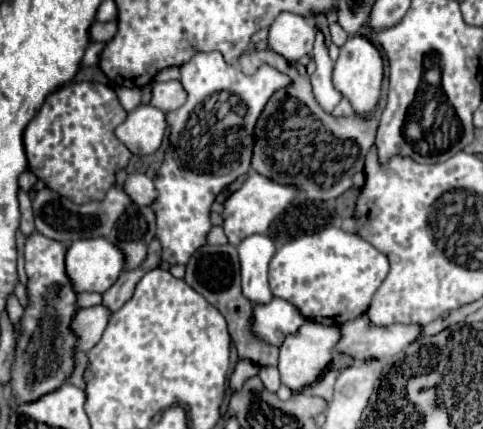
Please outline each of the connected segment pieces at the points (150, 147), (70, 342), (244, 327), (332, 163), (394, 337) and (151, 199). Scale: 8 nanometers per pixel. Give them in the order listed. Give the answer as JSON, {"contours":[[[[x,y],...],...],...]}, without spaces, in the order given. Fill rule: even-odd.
{"contours":[[[[140,104],[136,112],[128,112],[126,122],[116,128],[118,140],[136,156],[154,154],[164,140],[168,128],[166,114],[150,104]]],[[[38,232],[26,240],[24,256],[28,274],[28,306],[22,322],[16,326],[20,338],[12,368],[12,408],[20,402],[36,400],[36,396],[44,396],[44,392],[56,390],[72,374],[76,338],[70,330],[70,318],[78,306],[72,284],[64,272],[64,252],[64,244],[40,236]]],[[[226,244],[222,246],[222,250],[218,250],[218,246],[198,248],[186,264],[184,282],[222,312],[222,316],[228,322],[234,346],[238,350],[238,358],[250,360],[256,366],[276,366],[278,364],[278,348],[256,338],[252,332],[254,312],[252,312],[252,304],[244,300],[240,292],[240,260],[238,260],[238,252],[234,246]]],[[[246,52],[240,58],[240,66],[244,74],[254,74],[262,64],[268,64],[276,70],[280,70],[282,74],[286,74],[292,82],[286,88],[280,88],[270,102],[266,104],[266,108],[262,110],[256,128],[254,128],[254,154],[252,154],[252,164],[250,168],[256,170],[258,174],[278,182],[278,184],[286,184],[286,186],[298,186],[302,190],[302,194],[310,200],[334,200],[338,196],[342,196],[350,186],[352,186],[352,176],[364,168],[364,160],[368,156],[368,152],[374,146],[374,134],[376,134],[376,116],[372,116],[370,120],[362,120],[358,116],[348,116],[348,118],[334,118],[332,114],[326,114],[314,100],[312,96],[312,88],[310,88],[310,78],[306,74],[306,68],[302,64],[290,64],[286,62],[280,54],[276,52]]],[[[364,316],[342,324],[342,338],[338,352],[352,356],[356,362],[370,358],[390,358],[402,352],[422,334],[420,324],[392,324],[384,328],[370,328]]],[[[130,174],[128,180],[126,180],[126,184],[122,188],[140,206],[148,206],[150,208],[158,200],[158,192],[154,188],[154,182],[146,174]]]]}

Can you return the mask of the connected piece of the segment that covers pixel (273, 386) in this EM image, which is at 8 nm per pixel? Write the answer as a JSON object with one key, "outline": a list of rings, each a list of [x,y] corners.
{"outline":[[[260,368],[258,376],[260,376],[260,380],[262,380],[266,390],[276,392],[280,388],[280,374],[278,374],[276,368]]]}

